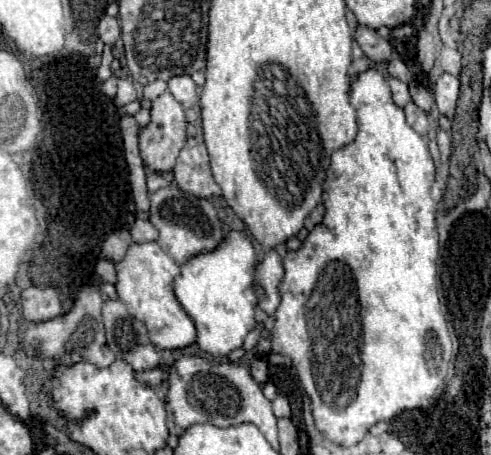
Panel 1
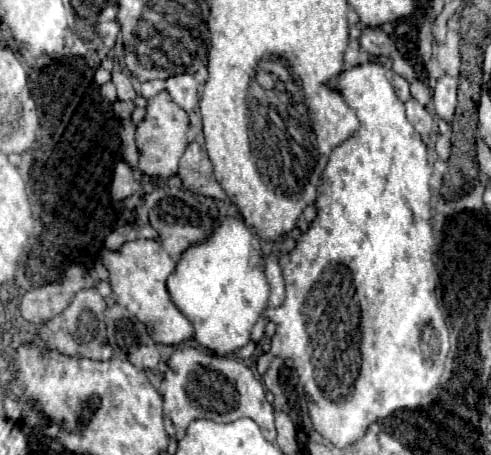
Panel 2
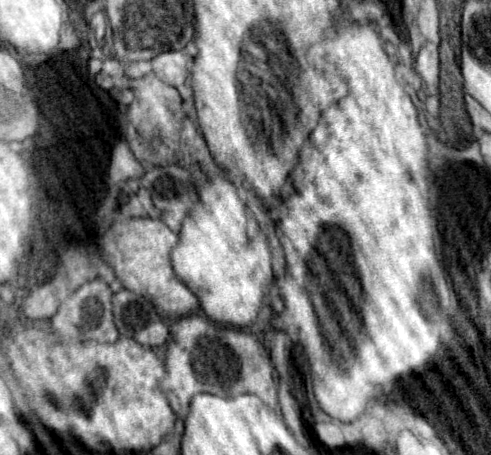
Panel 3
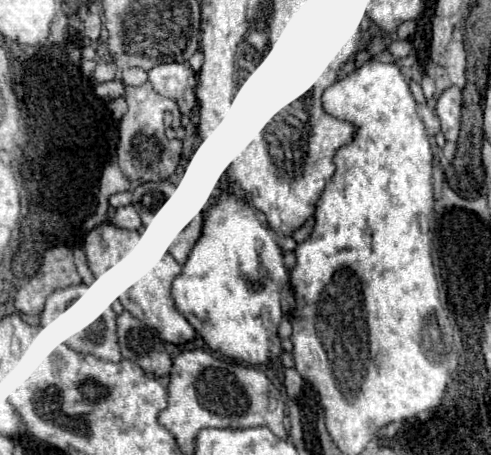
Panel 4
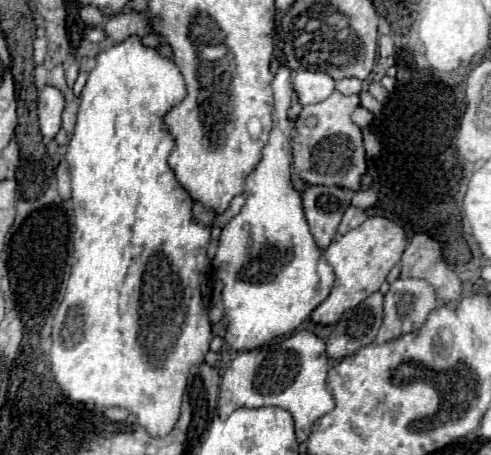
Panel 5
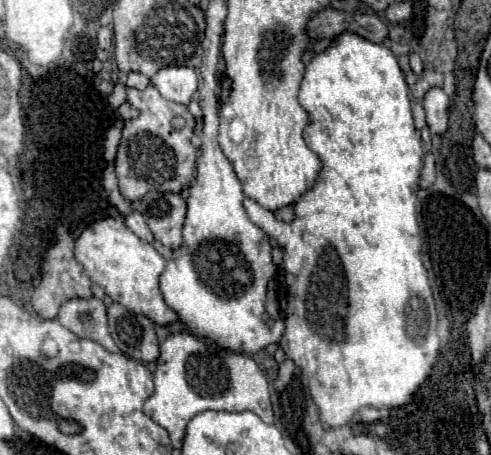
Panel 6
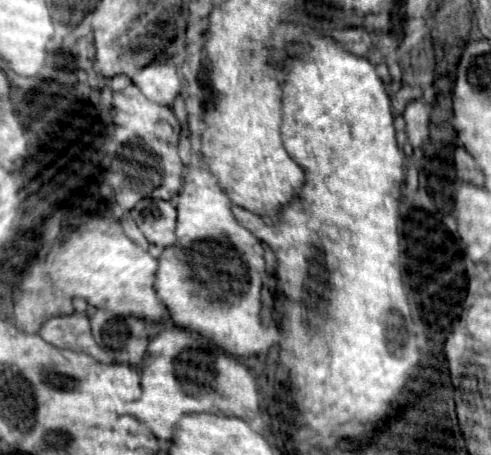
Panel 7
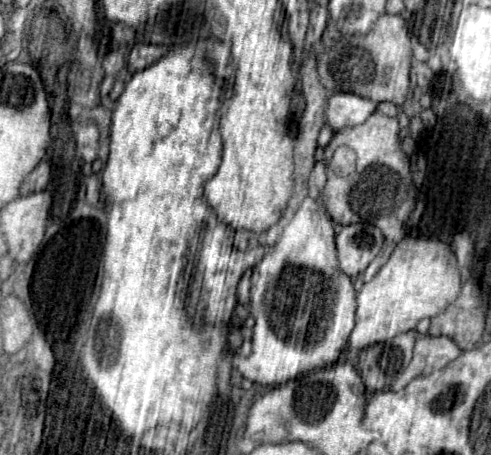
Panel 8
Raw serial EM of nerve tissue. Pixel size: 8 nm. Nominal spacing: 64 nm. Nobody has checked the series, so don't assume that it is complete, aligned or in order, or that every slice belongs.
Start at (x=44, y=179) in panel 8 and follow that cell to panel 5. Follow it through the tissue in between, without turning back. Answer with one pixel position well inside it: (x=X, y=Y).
(x=5, y=164)

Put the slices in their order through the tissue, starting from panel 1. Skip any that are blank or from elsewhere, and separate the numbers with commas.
1, 2, 3, 4, 5, 6, 7, 8

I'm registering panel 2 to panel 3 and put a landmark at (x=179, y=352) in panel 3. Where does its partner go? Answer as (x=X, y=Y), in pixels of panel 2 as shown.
(x=172, y=377)

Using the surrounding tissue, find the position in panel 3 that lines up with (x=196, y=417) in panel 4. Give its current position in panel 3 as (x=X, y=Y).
(x=189, y=382)

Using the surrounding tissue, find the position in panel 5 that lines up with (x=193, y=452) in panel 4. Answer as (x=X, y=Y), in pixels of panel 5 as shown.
(x=296, y=434)

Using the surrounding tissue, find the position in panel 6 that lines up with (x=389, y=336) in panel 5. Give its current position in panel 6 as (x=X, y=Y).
(x=101, y=346)

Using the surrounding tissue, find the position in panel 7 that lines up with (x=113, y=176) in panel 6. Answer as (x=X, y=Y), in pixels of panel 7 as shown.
(x=111, y=182)

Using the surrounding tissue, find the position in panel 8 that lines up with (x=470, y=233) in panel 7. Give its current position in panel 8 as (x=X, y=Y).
(x=30, y=239)

